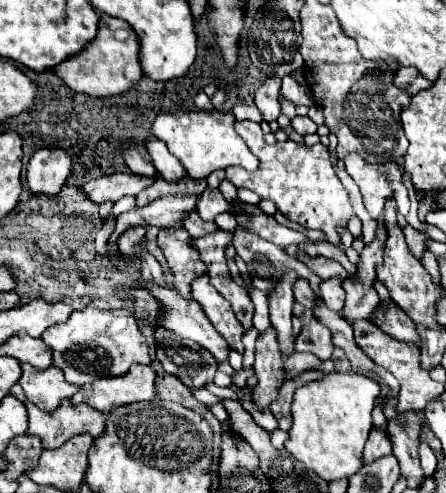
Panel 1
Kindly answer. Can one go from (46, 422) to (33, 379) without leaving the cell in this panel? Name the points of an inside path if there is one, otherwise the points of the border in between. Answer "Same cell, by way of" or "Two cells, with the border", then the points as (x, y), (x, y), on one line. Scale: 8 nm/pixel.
Two cells, with the border (17, 384), (23, 389), (28, 401), (31, 401), (34, 405), (47, 412), (56, 410), (64, 399), (71, 398)

